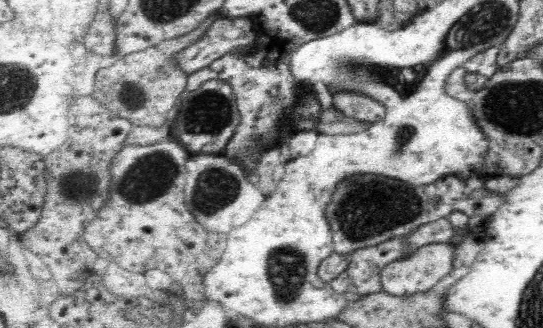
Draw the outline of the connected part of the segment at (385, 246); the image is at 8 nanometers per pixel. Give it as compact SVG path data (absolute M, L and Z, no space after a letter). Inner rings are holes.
M392 238L365 248L357 249L351 254L351 264L345 272L330 281L338 296L362 296L382 290L379 269L396 260L404 251L404 244Z

